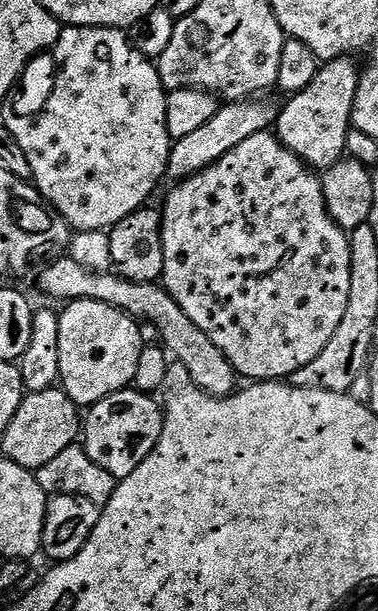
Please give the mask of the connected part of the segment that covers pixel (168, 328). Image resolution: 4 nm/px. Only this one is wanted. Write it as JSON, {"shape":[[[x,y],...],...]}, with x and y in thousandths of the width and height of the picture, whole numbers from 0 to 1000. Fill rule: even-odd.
{"shape":[[[183,421],[146,422],[122,435],[132,434],[135,437],[114,440],[111,452],[101,457],[116,481],[135,483],[143,489],[164,489],[161,493],[188,489],[275,493],[317,506],[331,516],[347,516],[357,525],[407,529],[413,538],[423,538],[423,556],[442,576],[468,592],[481,594],[487,604],[497,604],[497,617],[508,617],[508,624],[529,638],[579,650],[619,645],[624,609],[603,584],[593,584],[593,578],[582,578],[582,571],[561,565],[540,538],[529,538],[529,532],[519,532],[519,525],[508,525],[508,519],[497,519],[497,512],[487,512],[476,499],[466,499],[466,493],[442,480],[437,470],[418,463],[344,463],[310,447],[246,444]]]}

